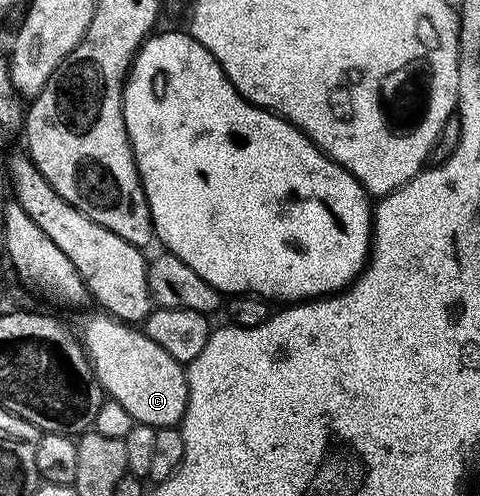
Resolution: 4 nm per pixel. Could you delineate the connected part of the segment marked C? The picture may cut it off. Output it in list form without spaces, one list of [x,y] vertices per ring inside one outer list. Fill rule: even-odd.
[[[130,328],[126,334],[126,350],[98,350],[92,365],[105,393],[118,401],[135,423],[155,428],[177,427],[181,423],[190,392],[183,363],[177,362],[160,344],[145,333]]]

